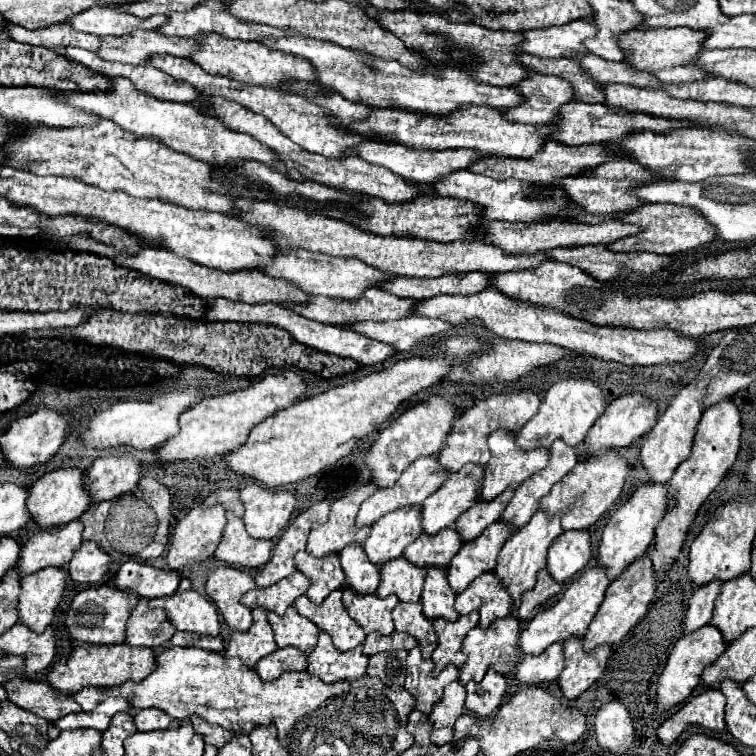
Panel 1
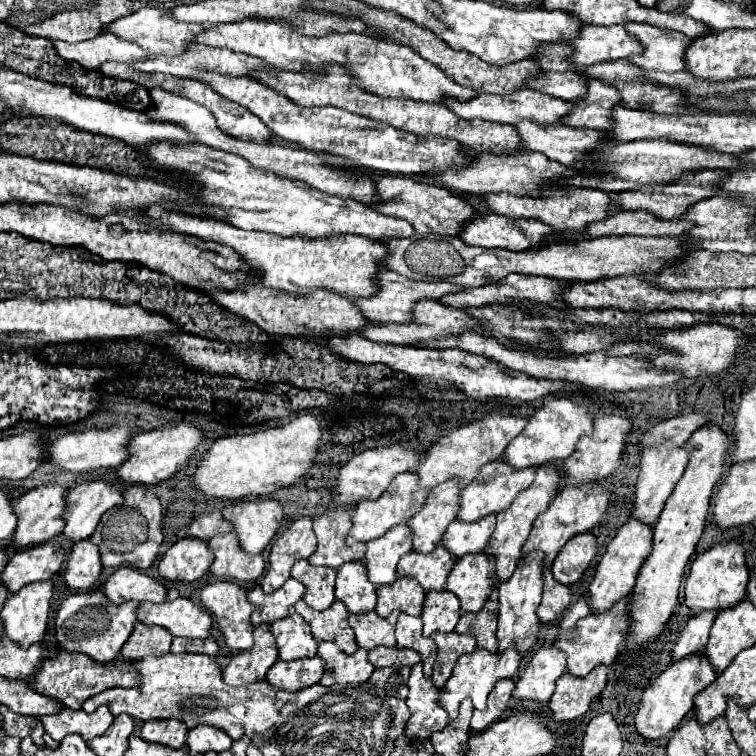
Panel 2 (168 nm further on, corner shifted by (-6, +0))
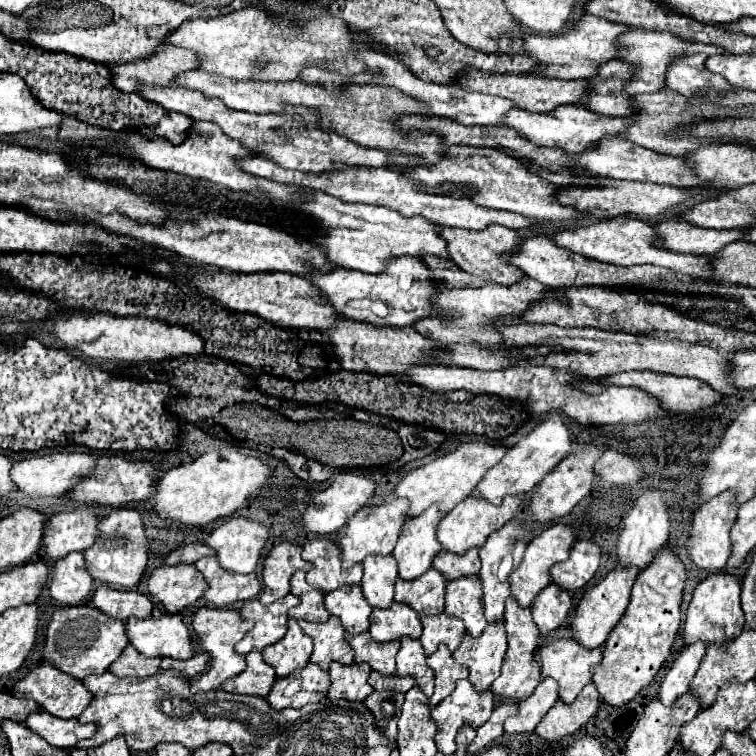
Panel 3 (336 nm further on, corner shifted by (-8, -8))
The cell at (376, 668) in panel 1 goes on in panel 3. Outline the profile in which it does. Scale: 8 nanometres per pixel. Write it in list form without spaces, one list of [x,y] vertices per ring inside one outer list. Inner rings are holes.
[[[374,691],[364,701],[366,709],[374,715],[374,725],[386,737],[388,743],[396,743],[396,723],[400,717],[400,707],[404,703],[404,695],[396,691]]]

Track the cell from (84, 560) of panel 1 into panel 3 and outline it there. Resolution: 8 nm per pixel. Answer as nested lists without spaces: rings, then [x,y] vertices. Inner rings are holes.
[[[76,551],[54,563],[48,589],[50,597],[56,599],[60,605],[80,605],[88,601],[92,583],[94,581],[86,569],[84,555]]]

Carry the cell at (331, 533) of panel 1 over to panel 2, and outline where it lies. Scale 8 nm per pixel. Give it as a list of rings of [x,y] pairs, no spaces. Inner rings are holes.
[[[332,507],[324,515],[314,517],[314,533],[318,537],[318,549],[314,555],[310,555],[308,563],[312,565],[324,565],[324,567],[340,567],[354,559],[364,559],[366,543],[354,543],[354,547],[346,547],[346,535],[350,531],[350,511],[344,507]]]

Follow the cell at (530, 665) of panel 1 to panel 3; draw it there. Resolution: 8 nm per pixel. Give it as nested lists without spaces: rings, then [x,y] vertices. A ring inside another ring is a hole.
[[[542,679],[536,691],[518,705],[518,713],[504,723],[506,733],[532,733],[542,717],[558,701],[558,687],[554,679]]]

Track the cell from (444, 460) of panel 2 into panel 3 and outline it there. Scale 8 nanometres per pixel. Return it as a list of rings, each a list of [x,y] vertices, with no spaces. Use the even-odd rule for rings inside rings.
[[[462,443],[456,451],[446,453],[438,459],[434,459],[428,465],[422,465],[408,475],[402,477],[402,481],[396,485],[394,493],[402,499],[410,501],[410,509],[406,513],[408,519],[418,517],[424,509],[428,509],[432,503],[438,505],[440,513],[452,511],[460,501],[464,501],[476,487],[476,483],[484,477],[484,473],[494,467],[500,457],[506,453],[504,447],[498,445],[486,445],[486,443]]]

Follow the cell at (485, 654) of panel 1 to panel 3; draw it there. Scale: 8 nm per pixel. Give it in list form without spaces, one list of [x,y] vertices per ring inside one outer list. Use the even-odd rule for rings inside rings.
[[[462,679],[452,695],[448,695],[444,701],[438,703],[430,711],[430,719],[438,725],[436,733],[436,747],[442,755],[454,755],[456,751],[456,733],[460,727],[480,727],[486,723],[486,719],[492,715],[494,707],[494,695],[492,691],[478,693],[470,685],[468,679]]]

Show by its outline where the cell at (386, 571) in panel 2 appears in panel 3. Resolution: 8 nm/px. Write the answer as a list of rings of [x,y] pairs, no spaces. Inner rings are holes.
[[[370,555],[364,559],[362,593],[370,607],[390,607],[396,583],[396,559],[392,555]]]

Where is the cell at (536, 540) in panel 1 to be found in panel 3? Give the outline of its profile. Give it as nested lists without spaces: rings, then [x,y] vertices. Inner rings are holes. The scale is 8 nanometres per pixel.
[[[508,597],[506,601],[506,639],[508,639],[508,651],[506,651],[506,661],[502,665],[502,675],[492,683],[492,693],[502,697],[502,699],[510,699],[510,701],[524,701],[528,699],[528,695],[532,695],[532,691],[536,689],[536,685],[540,683],[540,665],[534,659],[534,649],[538,645],[538,627],[532,621],[530,609],[522,609],[516,599]]]

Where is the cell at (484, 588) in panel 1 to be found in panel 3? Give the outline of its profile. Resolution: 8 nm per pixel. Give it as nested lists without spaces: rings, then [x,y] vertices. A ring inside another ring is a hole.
[[[490,623],[480,637],[466,635],[458,651],[454,651],[456,663],[468,667],[468,681],[476,691],[484,693],[492,681],[500,675],[500,667],[506,655],[506,633],[504,623]]]

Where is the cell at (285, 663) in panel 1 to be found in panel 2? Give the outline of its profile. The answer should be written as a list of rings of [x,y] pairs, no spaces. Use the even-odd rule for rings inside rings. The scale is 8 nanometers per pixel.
[[[310,657],[310,659],[296,659],[296,661],[276,661],[266,679],[274,683],[278,689],[288,689],[288,691],[298,691],[308,685],[314,685],[320,681],[324,673],[324,663],[320,657]]]

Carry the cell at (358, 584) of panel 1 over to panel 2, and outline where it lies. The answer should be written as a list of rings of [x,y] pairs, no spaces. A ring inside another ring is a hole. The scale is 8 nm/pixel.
[[[366,561],[344,563],[336,577],[336,599],[342,601],[350,613],[366,613],[376,605],[376,587],[366,575]]]

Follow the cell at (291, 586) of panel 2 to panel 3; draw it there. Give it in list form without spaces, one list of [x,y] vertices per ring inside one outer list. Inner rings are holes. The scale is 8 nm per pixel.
[[[286,595],[284,599],[272,603],[272,605],[262,605],[260,601],[246,601],[240,609],[240,615],[244,621],[252,621],[252,629],[236,643],[236,651],[240,655],[246,655],[252,649],[264,649],[280,637],[286,635],[288,629],[288,609],[300,603],[298,597]]]

